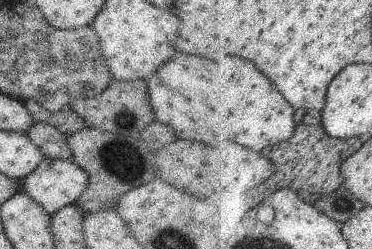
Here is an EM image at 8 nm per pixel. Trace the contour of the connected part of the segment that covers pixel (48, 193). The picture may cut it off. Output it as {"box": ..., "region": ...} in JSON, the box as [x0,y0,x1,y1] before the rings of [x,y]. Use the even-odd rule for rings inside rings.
{"box":[21,158,89,216],"region":[[[44,158],[21,183],[30,199],[53,216],[62,207],[75,203],[88,187],[89,176],[71,159]]]}

